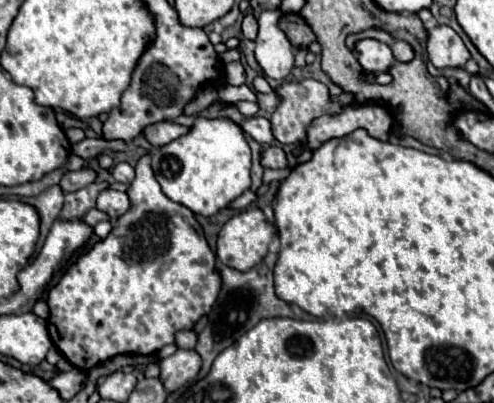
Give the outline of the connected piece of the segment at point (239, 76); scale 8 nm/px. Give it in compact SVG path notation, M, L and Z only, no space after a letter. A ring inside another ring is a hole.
M231 62L225 65L227 82L233 86L243 85L246 82L245 68L240 62Z

